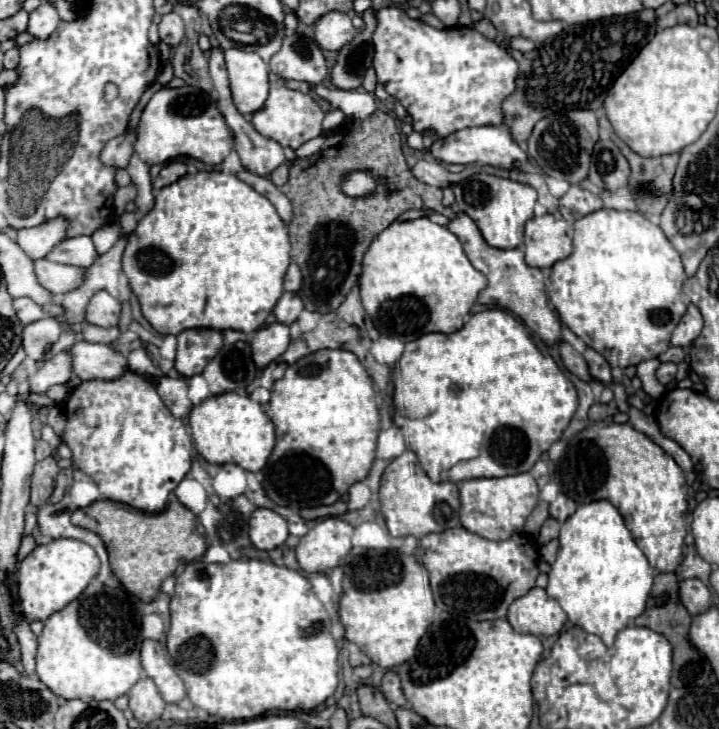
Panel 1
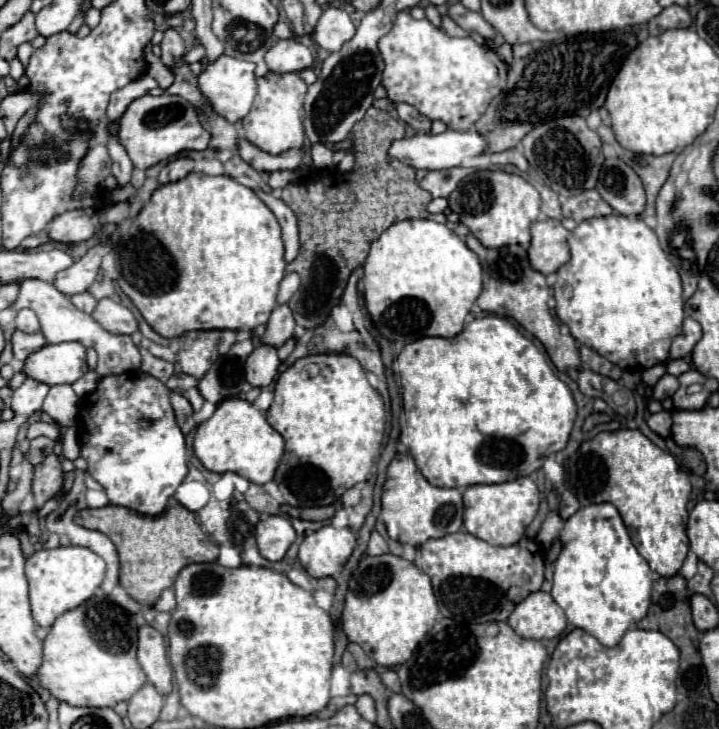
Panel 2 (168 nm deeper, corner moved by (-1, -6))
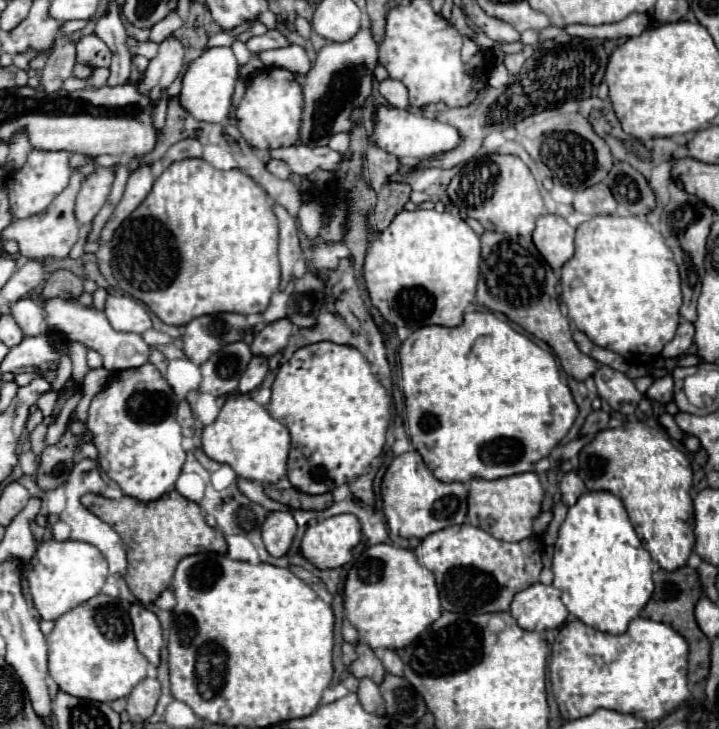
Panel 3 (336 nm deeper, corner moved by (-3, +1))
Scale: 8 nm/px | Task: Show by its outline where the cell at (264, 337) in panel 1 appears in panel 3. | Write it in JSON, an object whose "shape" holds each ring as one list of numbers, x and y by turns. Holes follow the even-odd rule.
{"shape":[[252,357,250,365,246,367,242,379,240,379,240,385,238,385,238,391,240,393,250,393,252,389,256,389,264,377,268,373,268,359,264,357]]}

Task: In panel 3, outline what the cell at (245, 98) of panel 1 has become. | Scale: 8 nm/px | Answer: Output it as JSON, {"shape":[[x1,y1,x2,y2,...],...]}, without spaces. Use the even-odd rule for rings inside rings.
{"shape":[[212,47,206,49,198,59,194,59,188,67,188,71,182,77,182,89,180,89,180,105,192,113,194,119,206,121,206,123,224,123,230,117,230,101,234,83,238,79,238,63,230,47]]}

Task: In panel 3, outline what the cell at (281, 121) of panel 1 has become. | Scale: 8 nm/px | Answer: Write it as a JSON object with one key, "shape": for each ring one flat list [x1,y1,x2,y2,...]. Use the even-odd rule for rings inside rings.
{"shape":[[266,67,248,83,244,99,236,109,238,129,248,145,262,151,294,145,300,137,302,107,302,87,294,73,282,67]]}

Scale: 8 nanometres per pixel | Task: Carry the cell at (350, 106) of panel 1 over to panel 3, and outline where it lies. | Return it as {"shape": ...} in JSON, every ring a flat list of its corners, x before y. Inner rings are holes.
{"shape":[[286,45,270,51,260,51,258,57,266,67,282,67,294,71,294,75,306,75,310,71,310,59,300,45]]}

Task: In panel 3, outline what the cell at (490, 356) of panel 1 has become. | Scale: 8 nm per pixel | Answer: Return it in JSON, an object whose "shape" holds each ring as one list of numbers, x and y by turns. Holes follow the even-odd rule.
{"shape":[[474,311,474,313,466,313,464,315,464,321,462,321,462,325,458,325,458,327,442,327,442,325,426,325,426,327,420,327,420,329,416,329,404,343,402,343,402,347,400,347,400,369,402,369,402,391,404,391,404,399,406,399,406,419,408,419,408,435,410,435,410,439,412,439,412,445,414,445,414,449,422,455,422,459,424,459,424,463,428,465,428,469,434,473,434,477,436,479,440,479,440,481,460,481,460,483,470,483,472,479,476,479,476,477,480,477,480,479,500,479,500,477,508,477,511,475,518,475,518,473,526,473,526,471,534,471,534,465,542,459,542,457,548,457,550,455,550,451,564,439,564,435,570,431,570,427,572,427,572,423,576,421,576,415,578,415,578,407,576,407,576,403,574,403,574,399,572,399,572,393,570,393,570,389,568,389,568,385,560,379,560,371,557,365,557,361,552,352,549,349,542,348,538,346,538,343,531,338,525,335,522,332,516,331,516,329,512,329,512,325,505,320,504,318,498,319,492,311]]}

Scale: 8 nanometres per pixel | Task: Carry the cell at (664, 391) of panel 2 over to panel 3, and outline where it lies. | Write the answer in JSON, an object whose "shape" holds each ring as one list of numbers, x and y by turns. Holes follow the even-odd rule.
{"shape":[[666,375,666,377,654,381,654,385,646,391,646,397,648,397,650,401,658,401,658,403,666,405,666,403,670,403,670,401,674,399,674,391,672,391,672,389,674,389,672,377]]}

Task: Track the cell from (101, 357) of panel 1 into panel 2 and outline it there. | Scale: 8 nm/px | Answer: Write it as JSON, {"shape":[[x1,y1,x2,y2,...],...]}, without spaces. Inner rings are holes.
{"shape":[[78,342,48,344,42,350,28,356,24,362,24,372,28,378,56,386,56,384,74,384,88,372,86,348]]}

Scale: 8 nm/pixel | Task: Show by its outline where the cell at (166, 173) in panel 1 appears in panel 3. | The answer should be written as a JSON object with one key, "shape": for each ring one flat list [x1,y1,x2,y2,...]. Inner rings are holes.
{"shape":[[182,139,178,143,174,143,166,155,162,157,162,165,168,167,174,161,182,161,182,159,190,159,190,157,202,157,202,143,198,143,196,139]]}

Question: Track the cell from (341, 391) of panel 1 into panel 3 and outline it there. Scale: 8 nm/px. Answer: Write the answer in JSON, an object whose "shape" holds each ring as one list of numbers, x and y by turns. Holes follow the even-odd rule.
{"shape":[[320,341,298,349,286,361,272,383,272,399,268,413,288,427,292,435,292,449,288,459,290,483,308,495,328,493,362,475,372,459,376,459,386,443,386,429,390,423,390,397,382,383,372,375,366,357,350,345]]}

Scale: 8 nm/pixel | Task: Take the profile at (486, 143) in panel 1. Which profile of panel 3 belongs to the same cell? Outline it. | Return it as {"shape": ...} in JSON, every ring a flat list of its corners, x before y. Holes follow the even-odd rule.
{"shape":[[376,105,372,117,374,117,374,133,372,133,374,143,380,145,380,149,384,149,396,157,408,155,408,157,426,159,430,155,450,151,462,141,460,133,452,125,440,123,436,119,428,119,424,115,410,113,406,109,398,109,392,105]]}

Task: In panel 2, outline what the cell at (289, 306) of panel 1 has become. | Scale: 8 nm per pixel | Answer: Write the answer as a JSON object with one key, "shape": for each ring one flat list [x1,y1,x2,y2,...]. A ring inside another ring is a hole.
{"shape":[[280,304,270,314,270,320,268,320,264,334,262,334,262,342,280,348,288,338,294,336,294,328,296,328,296,320,294,320,290,306]]}

